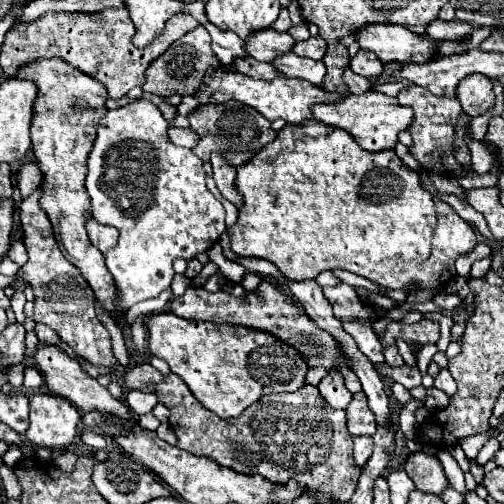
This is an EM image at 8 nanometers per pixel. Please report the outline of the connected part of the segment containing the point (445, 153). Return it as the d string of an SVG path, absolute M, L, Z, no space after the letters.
M411 85L411 87L405 87L403 91L399 91L397 99L399 99L401 105L411 107L415 111L415 121L409 127L409 133L413 137L411 153L425 169L429 169L431 173L449 171L449 173L455 173L455 175L461 175L463 171L471 171L471 169L467 169L467 167L457 163L455 149L453 149L455 123L457 123L459 113L461 113L461 105L459 105L457 97L453 97L453 99L437 97L437 95L431 95L431 91L427 91L425 87Z

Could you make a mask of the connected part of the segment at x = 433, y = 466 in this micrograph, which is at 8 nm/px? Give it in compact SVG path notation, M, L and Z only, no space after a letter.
M425 453L409 455L409 459L405 463L405 471L413 479L415 487L423 493L441 495L443 489L451 487L449 479L443 475L443 467L437 457L431 457Z

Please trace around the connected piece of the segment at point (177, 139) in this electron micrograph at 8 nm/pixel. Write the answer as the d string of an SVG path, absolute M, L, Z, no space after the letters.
M171 127L169 139L171 139L171 143L175 143L179 147L187 147L187 149L193 149L199 143L199 135L195 131L181 129L181 127Z

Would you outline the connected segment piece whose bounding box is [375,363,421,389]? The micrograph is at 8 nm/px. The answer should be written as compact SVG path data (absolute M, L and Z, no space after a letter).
M383 363L383 365L375 365L375 369L377 369L383 377L389 377L391 381L401 383L401 385L405 385L407 389L411 389L411 387L415 387L415 385L421 385L421 373L419 373L419 369L417 369L415 365L413 365L413 367L401 365L401 367L393 369L393 367L387 367L387 365Z

